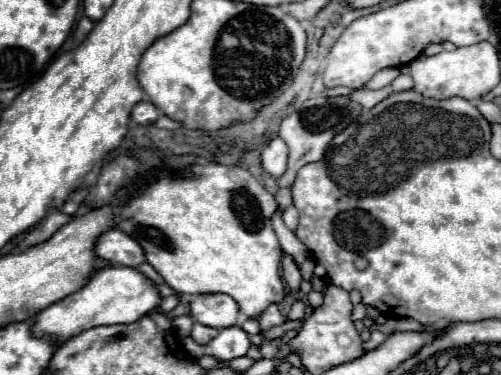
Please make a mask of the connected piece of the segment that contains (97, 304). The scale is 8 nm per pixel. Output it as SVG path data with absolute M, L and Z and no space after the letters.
M111 265L105 269L95 271L87 285L79 291L67 295L65 299L49 305L47 309L39 311L35 323L35 335L55 335L59 341L69 339L71 335L81 333L83 329L97 327L97 325L117 325L117 323L135 323L137 319L155 311L161 303L161 295L157 285L145 277L141 271L123 265Z

